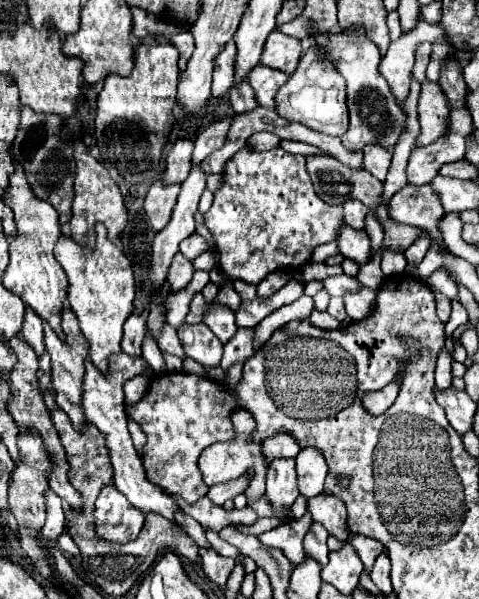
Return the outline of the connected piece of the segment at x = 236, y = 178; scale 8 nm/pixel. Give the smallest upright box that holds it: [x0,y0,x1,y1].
[204,147,342,285]

